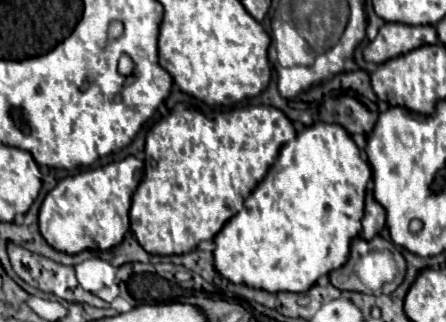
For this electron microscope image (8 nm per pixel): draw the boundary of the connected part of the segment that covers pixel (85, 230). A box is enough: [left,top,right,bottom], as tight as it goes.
[40,156,144,254]

